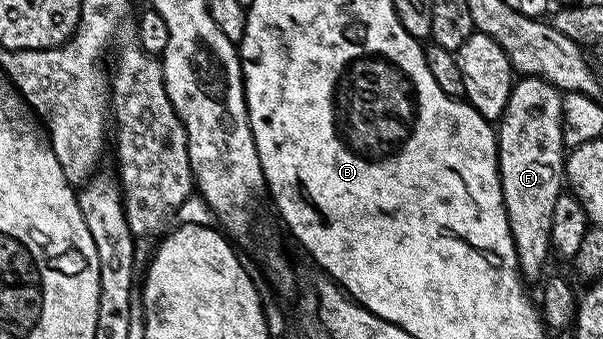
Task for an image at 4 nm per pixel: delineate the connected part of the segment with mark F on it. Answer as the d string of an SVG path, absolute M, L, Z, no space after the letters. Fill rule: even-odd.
M526 76L513 83L506 110L498 121L496 159L500 165L502 198L510 222L510 234L514 238L520 275L525 281L532 282L543 274L548 264L552 252L550 221L554 215L554 202L558 202L566 184L560 89L536 76Z

